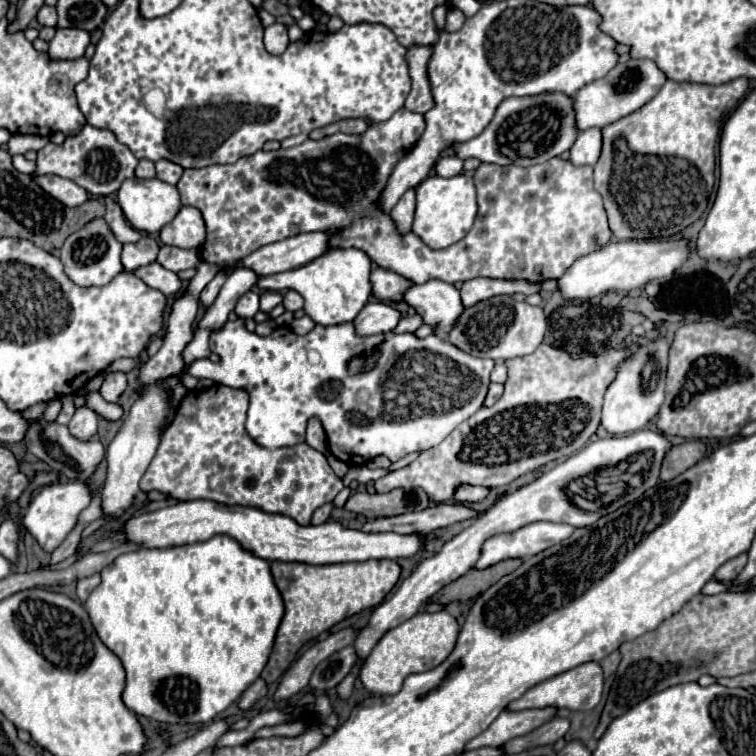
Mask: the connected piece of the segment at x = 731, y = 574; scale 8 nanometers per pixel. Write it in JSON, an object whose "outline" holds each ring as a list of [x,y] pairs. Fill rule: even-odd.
{"outline":[[[739,554],[737,558],[725,562],[725,564],[715,572],[715,580],[725,582],[725,584],[731,582],[731,580],[745,568],[745,564],[747,564],[747,554]]]}

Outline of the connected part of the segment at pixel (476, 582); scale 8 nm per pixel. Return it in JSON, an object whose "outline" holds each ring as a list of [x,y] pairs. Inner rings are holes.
{"outline":[[[515,558],[515,560],[499,562],[499,564],[489,566],[485,570],[471,568],[465,576],[453,580],[445,588],[441,588],[435,596],[431,596],[429,602],[435,602],[435,604],[443,604],[445,606],[449,602],[467,602],[467,600],[473,600],[481,592],[485,592],[485,588],[489,588],[497,580],[501,580],[501,576],[505,576],[509,572],[515,572],[519,568],[519,564],[521,564],[521,560]]]}

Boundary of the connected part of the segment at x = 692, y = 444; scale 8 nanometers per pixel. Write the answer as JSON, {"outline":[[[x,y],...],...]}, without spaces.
{"outline":[[[689,440],[679,446],[673,446],[663,460],[661,480],[665,480],[665,482],[673,480],[681,472],[685,472],[693,464],[697,464],[703,456],[705,456],[705,444],[701,440]]]}

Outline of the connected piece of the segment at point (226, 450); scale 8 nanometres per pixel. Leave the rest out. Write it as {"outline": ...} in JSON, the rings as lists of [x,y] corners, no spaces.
{"outline":[[[219,386],[223,388],[223,392],[215,392],[215,394],[197,394],[197,404],[181,404],[179,410],[177,410],[177,416],[173,420],[173,424],[165,430],[163,438],[161,438],[161,444],[157,448],[157,454],[153,458],[153,462],[149,464],[147,472],[143,474],[139,486],[141,490],[159,490],[159,492],[165,492],[177,500],[197,500],[197,498],[205,498],[205,500],[213,500],[213,502],[221,502],[221,504],[239,504],[239,506],[253,506],[253,508],[259,508],[263,512],[275,512],[275,514],[285,514],[293,520],[297,520],[299,524],[307,526],[311,522],[311,516],[313,512],[321,506],[321,504],[327,504],[331,502],[341,490],[343,490],[343,482],[339,476],[335,476],[335,472],[329,468],[327,464],[327,458],[317,452],[315,448],[307,446],[307,444],[297,444],[297,446],[289,446],[289,448],[275,448],[275,450],[265,450],[263,446],[255,444],[249,434],[245,432],[245,414],[247,414],[247,408],[249,408],[249,396],[245,390],[233,390],[233,388],[225,388],[225,386]]]}

